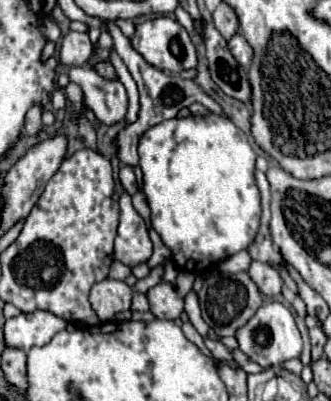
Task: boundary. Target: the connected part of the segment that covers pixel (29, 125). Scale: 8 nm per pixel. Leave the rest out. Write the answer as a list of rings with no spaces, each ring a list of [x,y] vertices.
[[[34,103],[30,107],[30,111],[26,113],[26,125],[24,125],[24,129],[26,129],[28,135],[36,135],[40,131],[40,127],[42,127],[40,115],[42,115],[42,107],[38,103]]]

